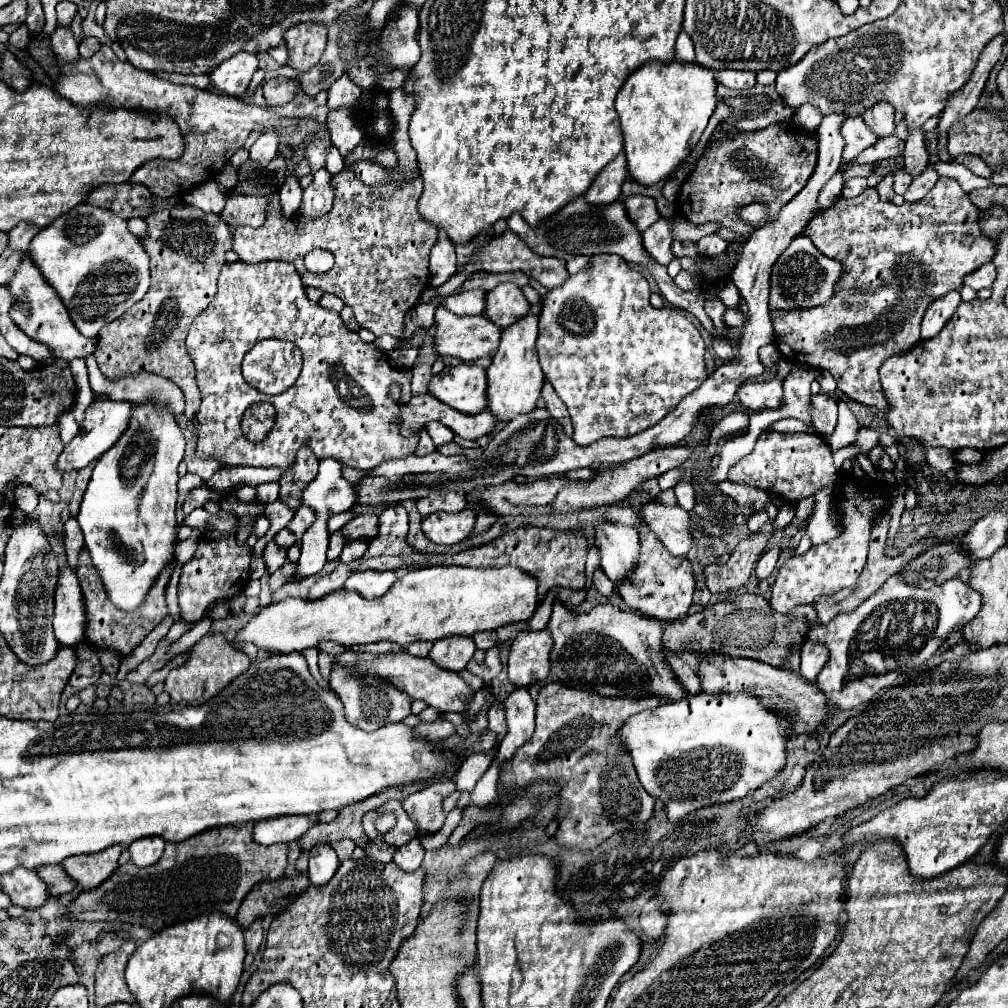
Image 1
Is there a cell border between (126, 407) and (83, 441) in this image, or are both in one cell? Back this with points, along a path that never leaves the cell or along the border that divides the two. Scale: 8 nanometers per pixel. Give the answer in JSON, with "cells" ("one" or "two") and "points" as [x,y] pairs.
{"cells":"one","points":[[106,429]]}

